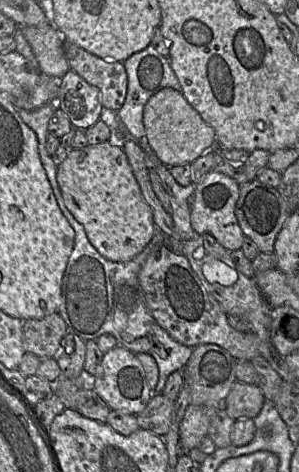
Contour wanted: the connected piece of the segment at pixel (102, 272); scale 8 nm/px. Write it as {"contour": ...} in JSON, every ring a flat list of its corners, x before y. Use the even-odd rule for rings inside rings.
{"contour":[[57,101,46,103,34,110,16,108,22,120,36,133,38,151,42,165,47,173,56,201,61,212,74,230,74,246,69,256,62,278,60,304,57,313,65,321,68,332,73,332,84,342,96,340,100,335,109,333,115,337,117,344,134,354,146,353,154,358,158,367,158,381,154,394,162,392,168,376,183,370,193,348,175,341,151,315,139,284,139,272,152,248,156,245,169,245,169,237,155,228,154,235,147,246,132,259,113,262,103,257,90,243,85,229,67,209,57,182,58,166,46,149,48,122,57,109]]}

